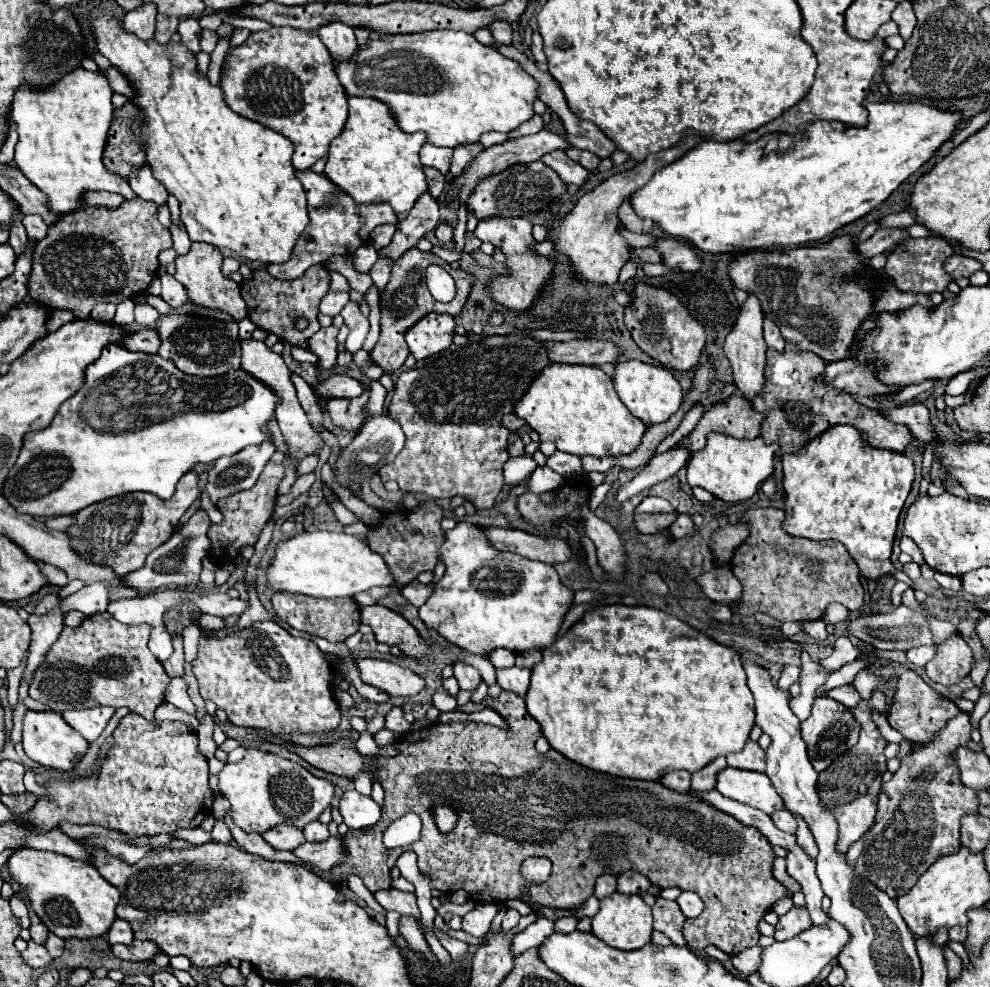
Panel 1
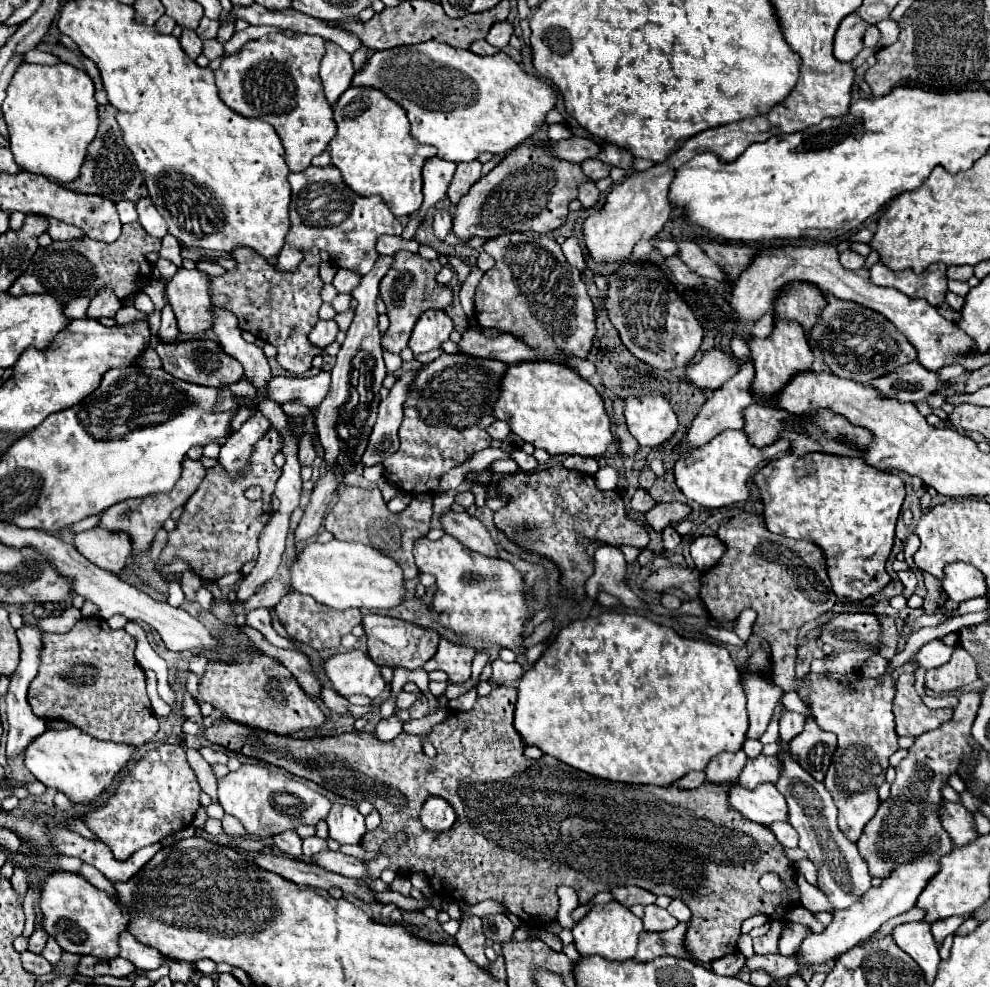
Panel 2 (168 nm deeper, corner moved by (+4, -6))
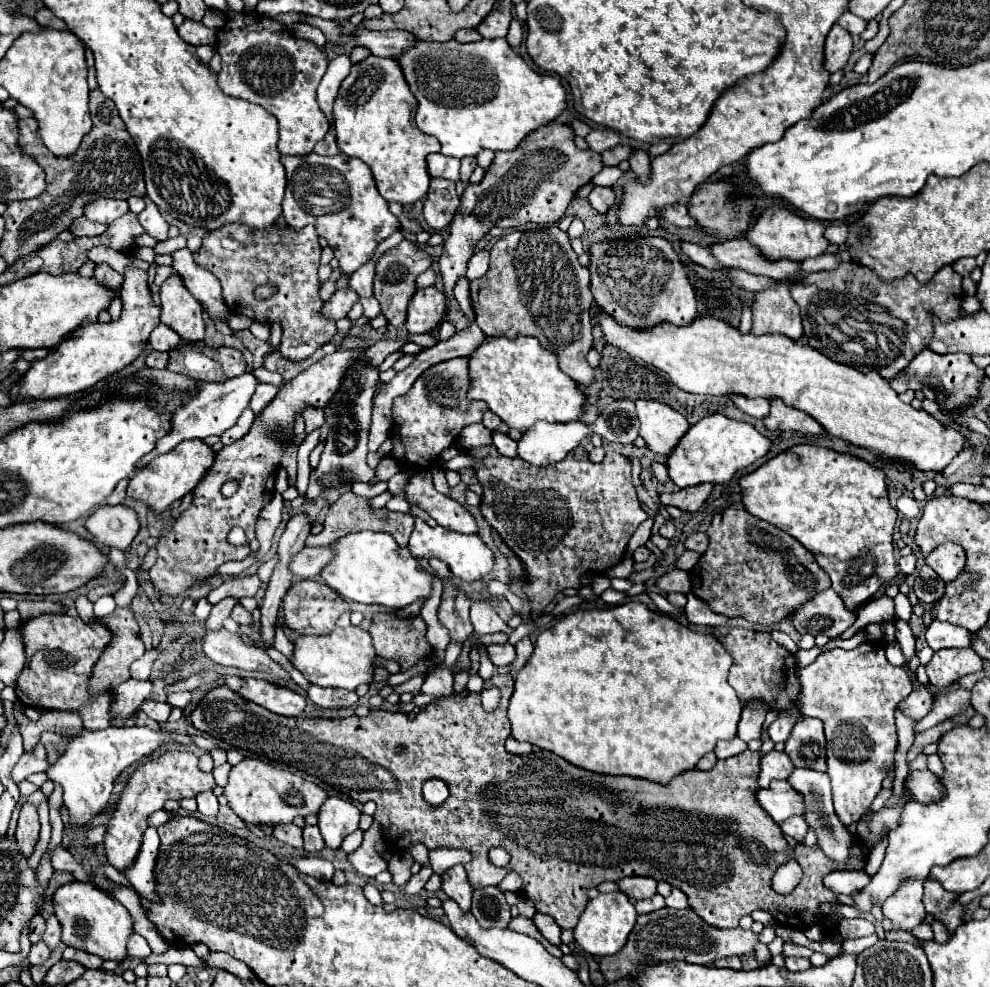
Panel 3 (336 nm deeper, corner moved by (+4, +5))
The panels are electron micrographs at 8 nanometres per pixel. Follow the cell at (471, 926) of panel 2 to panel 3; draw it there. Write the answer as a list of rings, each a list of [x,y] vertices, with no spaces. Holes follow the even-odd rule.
[[[455,865],[451,869],[447,869],[443,875],[443,891],[461,907],[461,911],[469,913],[471,911],[471,885],[467,881],[467,873],[463,869],[463,865]]]

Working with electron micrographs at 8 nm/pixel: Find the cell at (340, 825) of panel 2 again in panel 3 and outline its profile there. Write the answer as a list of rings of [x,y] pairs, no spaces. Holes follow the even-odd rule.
[[[329,797],[319,811],[319,829],[325,839],[325,845],[331,849],[339,849],[341,841],[359,829],[361,811],[345,799]]]

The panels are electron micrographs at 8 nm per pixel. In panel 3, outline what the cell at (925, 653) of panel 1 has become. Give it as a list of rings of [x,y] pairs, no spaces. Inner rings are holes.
[[[933,621],[927,627],[927,645],[933,651],[947,649],[947,647],[969,647],[971,635],[973,635],[971,631],[965,631],[961,627],[941,623],[941,621]]]

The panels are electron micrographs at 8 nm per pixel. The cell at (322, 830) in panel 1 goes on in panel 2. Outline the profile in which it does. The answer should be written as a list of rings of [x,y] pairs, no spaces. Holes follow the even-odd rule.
[[[311,836],[311,838],[303,840],[303,856],[305,858],[311,858],[313,854],[319,854],[323,850],[327,850],[327,840],[321,840],[317,836]]]

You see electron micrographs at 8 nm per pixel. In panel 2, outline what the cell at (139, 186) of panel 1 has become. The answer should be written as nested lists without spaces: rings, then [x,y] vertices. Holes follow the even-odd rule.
[[[141,198],[137,202],[137,212],[139,212],[139,222],[147,230],[149,236],[163,238],[167,234],[167,224],[157,212],[157,208],[151,204],[151,198]]]

